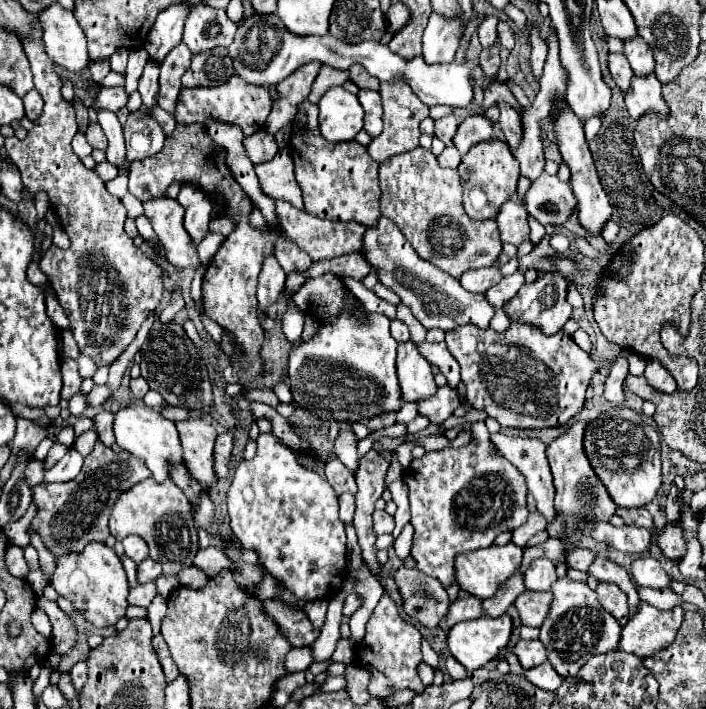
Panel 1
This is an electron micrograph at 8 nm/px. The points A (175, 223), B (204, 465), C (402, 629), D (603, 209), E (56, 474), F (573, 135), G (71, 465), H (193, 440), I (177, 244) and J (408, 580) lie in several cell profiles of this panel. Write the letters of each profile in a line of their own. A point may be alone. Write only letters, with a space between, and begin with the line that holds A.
A I
B H
C
D F
E G
J

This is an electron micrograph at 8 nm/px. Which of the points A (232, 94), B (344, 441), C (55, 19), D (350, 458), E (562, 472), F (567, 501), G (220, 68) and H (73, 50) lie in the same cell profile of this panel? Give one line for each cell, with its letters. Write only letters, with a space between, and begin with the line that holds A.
A
B D
C H
E F
G

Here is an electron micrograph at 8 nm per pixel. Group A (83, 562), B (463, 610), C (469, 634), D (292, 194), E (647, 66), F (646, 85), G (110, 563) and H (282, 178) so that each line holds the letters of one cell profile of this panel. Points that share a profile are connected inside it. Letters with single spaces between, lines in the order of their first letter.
A G
B
C
D H
E
F

